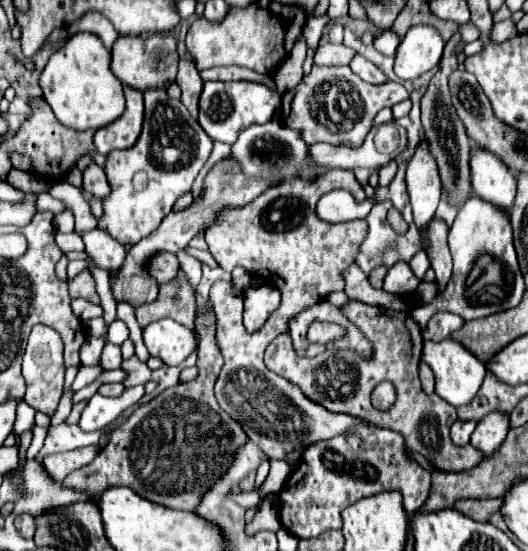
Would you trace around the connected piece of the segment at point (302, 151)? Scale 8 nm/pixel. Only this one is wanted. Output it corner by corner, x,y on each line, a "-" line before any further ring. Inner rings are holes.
270,120
266,124
254,124
250,128
246,128
236,144
232,146
232,156
242,164
242,170
246,176
254,176
254,178
290,178
290,176
300,176
302,180
310,180
308,178
308,166
306,166
306,158
308,158
308,146
302,142
300,134
290,130
286,124
278,122
278,120

